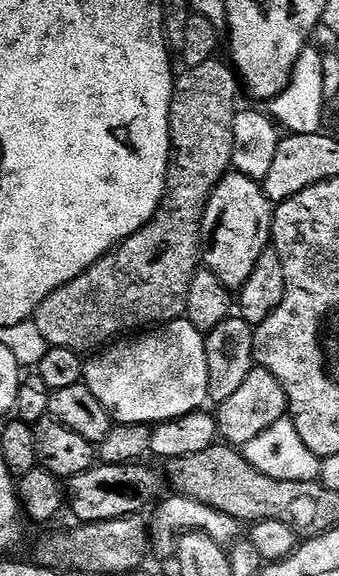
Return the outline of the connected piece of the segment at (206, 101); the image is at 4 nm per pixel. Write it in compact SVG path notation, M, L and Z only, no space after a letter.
M214 58L197 67L189 67L183 72L185 75L181 79L179 76L175 80L170 113L172 157L168 165L168 189L164 192L164 200L158 205L154 217L142 229L138 229L138 233L117 243L90 269L50 293L50 297L46 297L42 305L38 305L34 322L38 325L38 333L42 333L49 347L92 353L113 337L136 333L153 325L171 323L173 319L184 315L190 281L196 276L202 263L200 226L204 223L208 198L212 195L212 190L220 184L220 180L229 174L234 153L238 76L227 62L220 62L219 58Z

